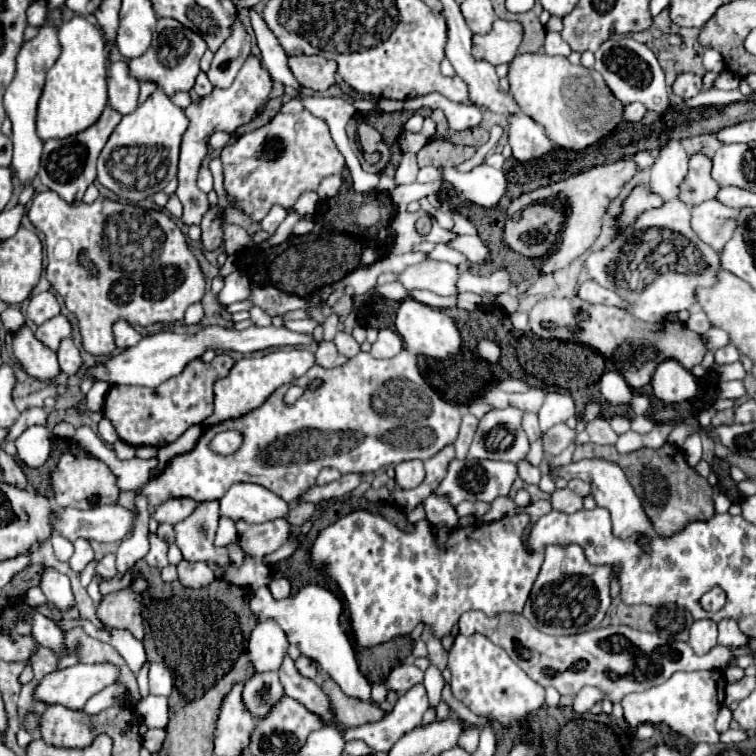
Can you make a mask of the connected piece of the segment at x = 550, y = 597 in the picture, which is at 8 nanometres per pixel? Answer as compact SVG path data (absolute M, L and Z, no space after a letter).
M549 546L523 616L545 634L579 634L593 630L601 624L611 604L609 584L611 568L591 566L579 546Z

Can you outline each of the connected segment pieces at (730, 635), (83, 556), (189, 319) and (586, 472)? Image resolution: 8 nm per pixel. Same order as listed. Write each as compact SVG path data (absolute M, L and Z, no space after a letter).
M721 620L719 622L719 644L727 646L727 648L739 648L747 644L747 636L743 632L739 632L739 626L735 624L735 620Z
M79 538L75 540L75 554L71 556L69 560L69 566L75 570L75 572L81 572L89 562L93 560L93 548L87 540Z
M197 302L197 304L191 304L191 306L187 308L183 322L185 322L185 324L199 324L201 318L203 318L203 306Z
M591 458L591 460L573 462L573 464L563 466L563 468L553 468L553 474L563 476L565 480L571 480L571 478L587 480L587 482L591 484L591 494L593 494L597 506L603 506L603 508L609 510L609 514L611 514L611 524L613 524L613 534L615 534L617 538L629 538L631 534L649 532L649 530L651 530L651 522L647 520L647 516L645 516L645 512L643 512L641 500L637 498L635 490L633 490L631 484L627 482L623 470L621 470L615 462Z

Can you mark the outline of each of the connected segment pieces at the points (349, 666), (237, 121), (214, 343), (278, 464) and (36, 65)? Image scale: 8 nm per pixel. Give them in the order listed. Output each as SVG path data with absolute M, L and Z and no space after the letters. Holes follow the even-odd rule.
M307 584L297 594L287 596L283 600L275 600L271 596L269 588L261 586L251 598L251 610L255 612L255 616L259 620L267 620L267 618L275 620L287 634L289 642L295 644L301 650L301 654L315 660L339 684L339 688L347 696L363 700L363 702L373 702L371 684L359 672L359 666L357 666L357 660L353 654L353 646L339 626L341 602L329 590L315 586L315 584Z
M253 54L247 58L247 62L243 64L241 72L237 74L235 82L229 86L229 88L213 88L211 94L203 96L199 102L193 102L191 106L185 108L185 114L189 118L189 128L183 136L183 142L181 142L181 158L179 158L179 188L177 188L177 196L183 204L183 216L181 220L191 226L191 224L201 224L201 218L203 214L209 210L209 202L207 202L207 194L201 192L195 184L197 180L197 172L199 172L199 166L201 166L201 160L205 158L207 154L207 142L209 142L209 136L217 130L223 130L223 132L229 132L233 134L239 126L251 122L265 106L269 94L271 94L271 88L273 88L273 80L271 76L267 74L265 66L261 64L259 58L255 58Z
M217 324L205 326L195 334L175 334L175 332L157 332L153 336L145 336L137 346L127 348L125 352L117 354L117 356L109 356L105 360L105 364L93 366L87 370L89 376L93 376L95 380L107 380L111 384L135 384L135 386L149 386L149 388L157 388L159 384L163 384L165 380L179 376L179 372L183 372L183 368L187 364L191 364L191 360L199 360L207 350L223 350L223 352L257 352L257 350L265 350L265 348L275 348L275 346L297 346L297 344L311 344L315 342L311 334L301 334L301 332L293 332L287 328L257 328L251 326L243 332L237 332L233 328L223 328Z
M403 350L403 352L399 352L397 356L393 356L393 358L389 358L389 360L377 360L377 358L373 358L369 352L359 352L357 356L349 358L349 360L347 360L343 366L337 366L337 368L321 368L321 366L313 366L313 368L311 368L307 374L303 374L301 378L293 380L291 384L283 384L281 388L277 388L277 390L275 390L275 392L273 392L273 394L271 394L271 396L269 396L269 398L267 398L267 400L265 400L265 402L263 402L259 408L255 408L255 410L251 410L251 412L247 412L247 414L243 414L243 416L239 416L239 418L231 418L231 420L219 422L219 424L215 424L215 426L209 426L209 428L207 428L207 430L201 434L201 438L197 440L195 448L193 448L191 452L179 454L179 456L175 456L173 460L169 460L169 464L167 464L167 466L161 470L161 474L153 476L153 478L151 478L151 480L149 480L149 482L147 482L147 484L141 488L141 494L147 498L147 502L149 502L149 508L157 508L159 504L163 504L163 500L171 500L171 498L183 498L183 496L187 496L187 498L193 498L193 500L197 500L197 502L207 502L207 500L221 500L221 498L223 498L223 494L229 490L229 486L233 486L233 484L239 484L239 482L255 482L255 484L261 484L261 486L265 486L267 490L275 492L277 496L281 496L281 498L283 498L287 504L295 506L295 500L297 500L297 498L299 498L299 496L301 496L301 494L303 494L303 492L305 492L309 486L313 486L313 484L315 484L315 478L317 478L317 474L319 474L319 470L321 470L321 468L325 468L325 466L335 466L335 468L337 468L339 472L343 472L343 474L347 474L347 472L365 474L365 472L377 472L379 468L383 468L383 466L389 466L389 464L399 464L399 462L405 462L405 460L413 460L413 458L417 458L417 460L429 460L429 458L431 458L431 456L435 456L435 454L437 454L441 448L445 448L447 444L453 444L453 442L455 442L455 438L457 438L457 434L459 434L459 424L461 424L461 410L459 410L459 406L457 406L457 404L451 404L451 402L445 402L445 400L443 400L443 398L441 398L441 396L439 396L439 394L437 394L437 392L435 392L435 390L433 390L433 388L431 388L431 386L425 382L425 378L423 378L423 376L421 376L421 372L419 372L419 366L417 366L417 356L415 356L415 354L411 354L411 352ZM315 376L317 376L317 378L323 378L323 386L321 386L319 390L309 390L309 388L307 388L307 384L309 384L309 380L311 380L311 378L315 378ZM293 384L295 384L295 386L301 386L301 388L307 388L307 390L303 392L303 396L301 396L301 398L299 398L299 400L297 400L293 406L285 406L285 402L283 402L283 396L285 396L285 392L289 390L289 386L293 386ZM231 428L235 428L235 430L241 430L241 432L243 432L243 446L241 446L241 448L239 448L235 454L231 454L231 456L219 456L219 454L211 452L211 450L209 450L209 440L211 440L215 434L219 434L219 432L223 432L223 430L231 430Z
M63 6L59 8L47 8L47 18L45 22L39 26L39 32L33 40L27 40L19 54L17 54L17 74L13 78L13 82L9 84L7 92L5 92L5 112L13 124L13 162L11 168L15 172L15 176L21 180L21 184L29 184L33 182L33 178L39 172L39 160L41 160L41 150L43 150L43 140L37 136L35 132L35 116L37 116L37 104L45 86L45 74L47 70L55 64L55 60L59 58L59 38L57 38L57 30L63 24Z

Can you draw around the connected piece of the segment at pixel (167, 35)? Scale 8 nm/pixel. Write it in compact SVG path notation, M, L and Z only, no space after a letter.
M159 18L151 48L143 56L129 60L129 68L135 78L157 82L157 86L167 96L173 96L179 90L187 92L193 88L195 78L199 74L199 60L205 54L205 50L207 50L207 44L197 32L191 32L187 26L179 24L173 18Z

